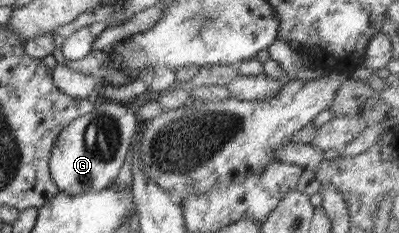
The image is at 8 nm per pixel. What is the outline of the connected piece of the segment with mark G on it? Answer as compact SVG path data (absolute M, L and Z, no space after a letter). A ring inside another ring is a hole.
M101 99L96 108L72 122L56 137L50 151L49 173L59 192L70 195L103 191L114 185L136 134L139 118L126 104Z

